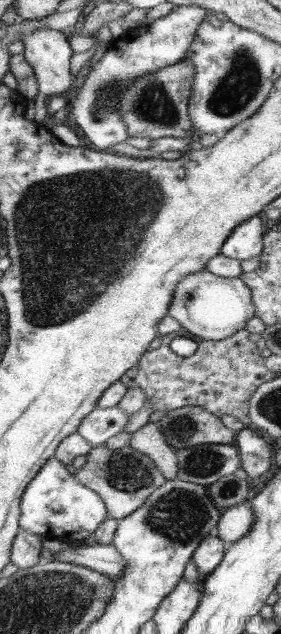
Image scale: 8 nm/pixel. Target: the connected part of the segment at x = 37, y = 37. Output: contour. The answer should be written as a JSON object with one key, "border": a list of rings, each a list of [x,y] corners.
{"border":[[[45,27],[45,29],[35,29],[31,33],[21,33],[19,40],[23,42],[24,54],[27,62],[33,66],[33,72],[37,76],[37,84],[39,84],[39,97],[48,97],[78,91],[82,83],[83,72],[78,76],[71,73],[71,44],[69,44],[68,36],[64,32],[55,31]]]}

